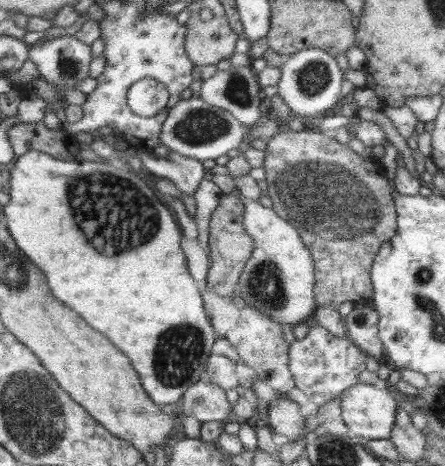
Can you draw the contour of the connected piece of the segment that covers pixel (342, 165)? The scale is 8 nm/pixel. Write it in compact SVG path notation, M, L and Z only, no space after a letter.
M312 130L303 131L287 131L279 132L266 140L267 147L265 150L264 170L266 172L265 181L263 183L264 191L272 199L272 208L278 216L281 216L286 222L294 225L294 229L298 230L302 243L306 245L312 259L314 259L314 276L316 276L316 284L314 284L314 301L318 307L328 306L338 311L342 303L351 302L359 304L370 302L374 294L372 288L371 270L374 258L378 256L378 250L382 248L382 244L390 241L396 234L397 230L397 212L395 211L395 202L393 199L394 187L390 187L389 180L386 178L386 173L380 164L380 159L371 158L364 159L356 152L352 151L350 146L342 145L337 139L330 139L327 133L314 132Z

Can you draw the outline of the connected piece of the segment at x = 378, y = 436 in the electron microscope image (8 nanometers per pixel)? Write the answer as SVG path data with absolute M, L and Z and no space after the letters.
M371 384L356 385L347 388L341 396L341 418L347 424L350 435L370 440L388 440L394 426L397 403L388 390L378 389Z

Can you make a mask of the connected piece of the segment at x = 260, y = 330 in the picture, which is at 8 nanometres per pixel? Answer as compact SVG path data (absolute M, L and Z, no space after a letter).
M233 294L231 297L240 310L240 320L234 328L231 328L224 336L234 346L239 358L257 374L257 379L266 382L276 392L287 395L295 386L292 374L289 370L289 344L282 333L279 322L258 312L256 308L250 308L242 298Z

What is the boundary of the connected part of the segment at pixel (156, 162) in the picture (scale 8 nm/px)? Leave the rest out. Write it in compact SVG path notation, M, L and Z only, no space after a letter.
M170 151L165 157L156 157L150 152L150 156L142 154L140 158L142 158L142 166L144 165L148 172L172 180L181 192L179 197L183 193L193 195L200 181L208 176L202 161L179 155L174 151Z

